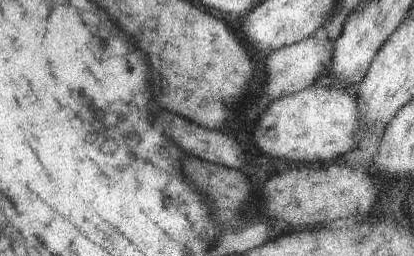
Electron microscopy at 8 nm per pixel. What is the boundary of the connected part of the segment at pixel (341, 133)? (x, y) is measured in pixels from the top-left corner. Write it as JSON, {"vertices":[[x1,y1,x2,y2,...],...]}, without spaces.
{"vertices":[[312,83,307,88,272,100,256,121,251,138,257,149,270,157,309,165,326,164,357,147,353,135,358,128,355,96,343,88,316,87]]}

